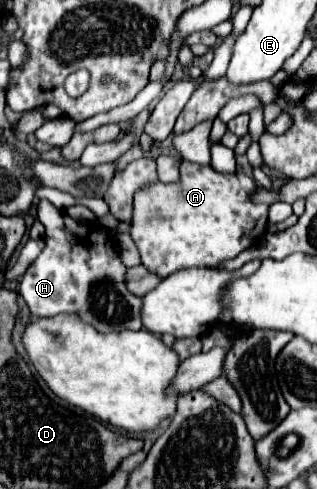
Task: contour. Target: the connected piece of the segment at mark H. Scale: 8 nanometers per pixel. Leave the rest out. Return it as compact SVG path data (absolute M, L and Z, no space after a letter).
M39 200L39 204L37 204L37 218L43 222L43 226L45 226L45 230L47 230L47 232L45 232L45 242L47 242L47 246L45 246L45 250L37 256L37 260L27 268L27 272L23 274L23 278L21 278L21 282L19 282L19 294L21 294L23 300L27 302L31 314L33 314L33 316L39 316L39 318L45 318L45 316L55 316L55 314L63 314L63 312L77 312L83 322L95 326L99 332L141 330L141 326L143 326L143 324L141 324L141 298L131 296L131 292L127 292L127 286L125 286L125 272L127 272L127 268L125 268L123 262L119 260L119 256L117 256L117 252L115 252L115 248L113 248L111 236L109 236L103 228L99 228L99 226L87 228L87 224L83 224L83 222L79 222L79 220L67 216L63 210L57 210L49 200Z

